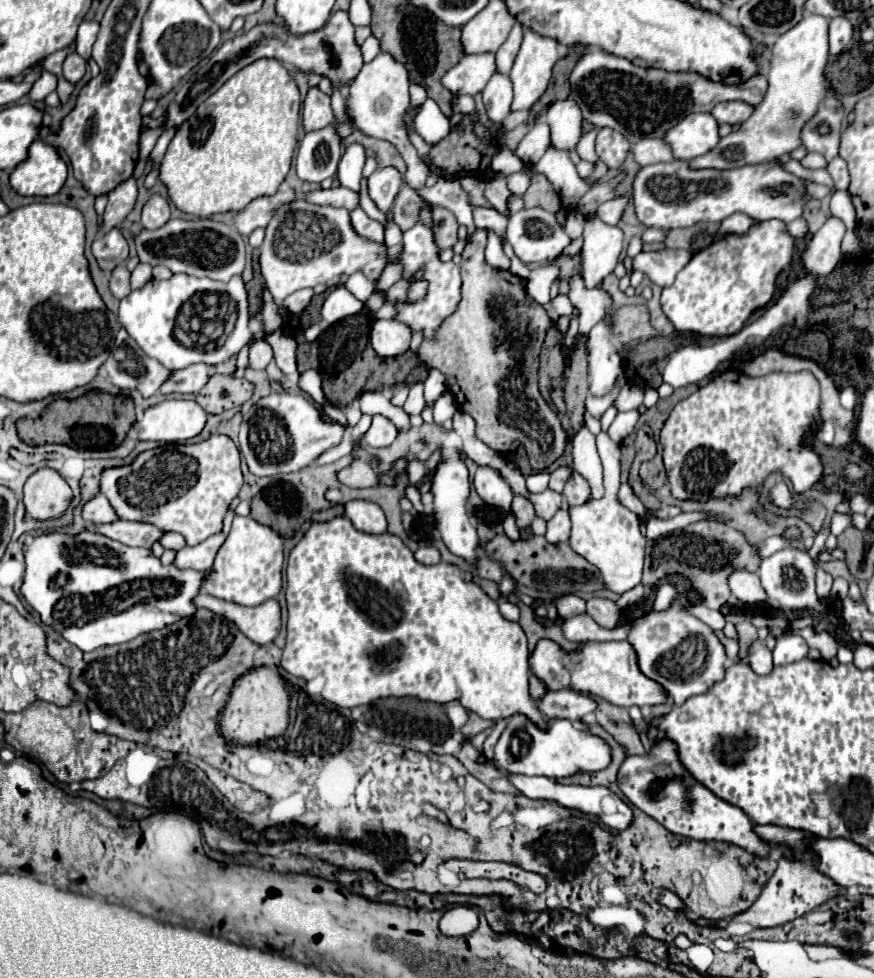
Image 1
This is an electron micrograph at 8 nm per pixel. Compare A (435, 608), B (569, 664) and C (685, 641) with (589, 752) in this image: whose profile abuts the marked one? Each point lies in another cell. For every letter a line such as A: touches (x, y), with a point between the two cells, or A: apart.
A: touches (529, 721)
B: apart
C: apart

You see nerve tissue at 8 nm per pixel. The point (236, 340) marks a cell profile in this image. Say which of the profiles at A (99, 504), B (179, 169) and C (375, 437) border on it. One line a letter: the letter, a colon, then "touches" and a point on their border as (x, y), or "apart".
A: apart
B: apart
C: apart

